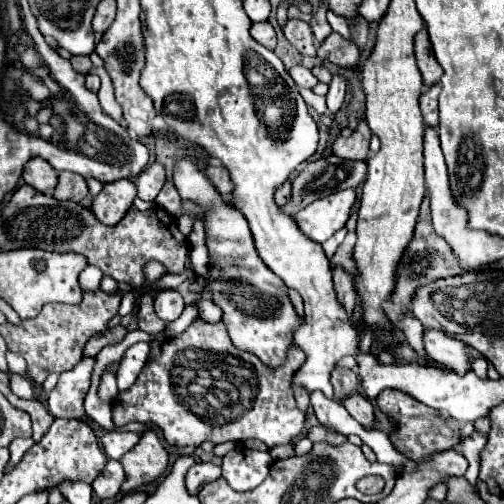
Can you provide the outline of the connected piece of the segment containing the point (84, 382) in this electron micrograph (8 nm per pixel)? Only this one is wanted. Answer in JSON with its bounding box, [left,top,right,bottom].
[49,358,93,418]

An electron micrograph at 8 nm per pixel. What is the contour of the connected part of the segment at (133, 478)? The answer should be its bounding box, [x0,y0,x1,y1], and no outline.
[121,430,169,492]

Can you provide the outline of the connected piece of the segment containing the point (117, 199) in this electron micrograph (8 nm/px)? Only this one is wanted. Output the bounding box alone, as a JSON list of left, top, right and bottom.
[91,180,137,226]

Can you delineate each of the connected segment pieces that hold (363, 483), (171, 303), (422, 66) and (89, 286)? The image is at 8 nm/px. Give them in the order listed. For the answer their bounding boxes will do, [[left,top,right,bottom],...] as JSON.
[[355,476,385,494],[155,288,185,322],[415,28,443,86],[79,266,101,290]]

